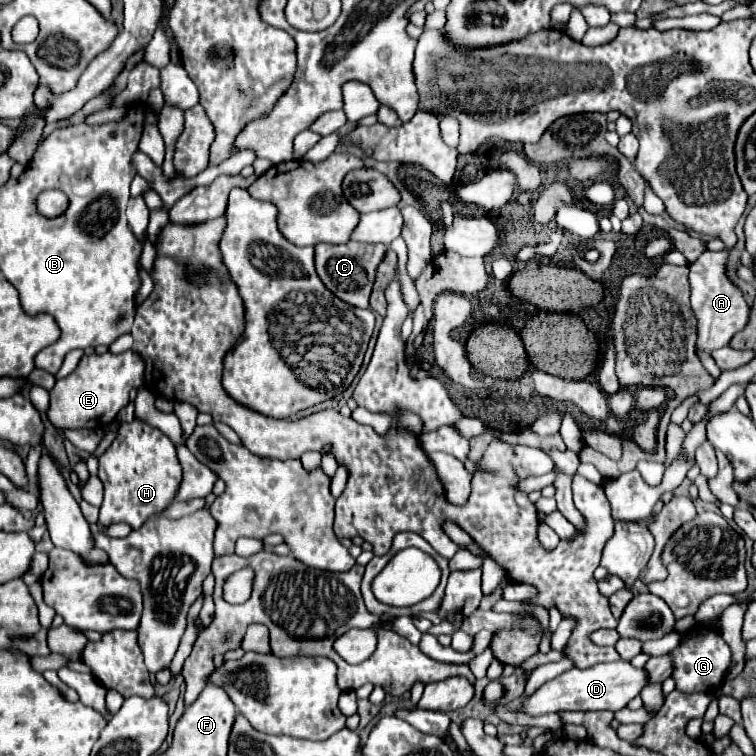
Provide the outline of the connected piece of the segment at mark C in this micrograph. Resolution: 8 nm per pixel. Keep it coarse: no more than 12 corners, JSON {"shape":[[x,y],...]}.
{"shape":[[319,243],[315,269],[341,301],[367,309],[387,245]]}

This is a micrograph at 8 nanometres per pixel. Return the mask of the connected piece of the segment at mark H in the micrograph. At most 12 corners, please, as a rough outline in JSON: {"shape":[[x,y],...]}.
{"shape":[[135,419],[99,457],[99,523],[139,529],[173,501],[171,439]]}

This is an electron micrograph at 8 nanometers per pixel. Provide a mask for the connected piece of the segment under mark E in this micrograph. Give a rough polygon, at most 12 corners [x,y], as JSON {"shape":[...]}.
{"shape":[[135,351],[83,355],[51,389],[49,421],[95,429],[143,385]]}

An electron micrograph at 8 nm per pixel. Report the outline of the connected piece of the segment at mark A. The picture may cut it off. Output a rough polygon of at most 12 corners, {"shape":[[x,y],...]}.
{"shape":[[725,253],[689,265],[697,347],[729,345],[745,327],[743,293]]}

